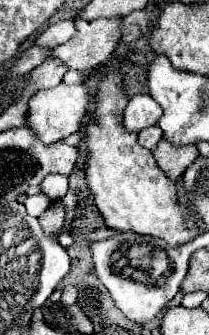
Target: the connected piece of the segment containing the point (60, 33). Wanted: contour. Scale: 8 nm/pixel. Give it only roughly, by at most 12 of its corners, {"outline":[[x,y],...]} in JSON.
{"outline":[[71,20],[51,24],[39,46],[59,46],[77,32]]}

